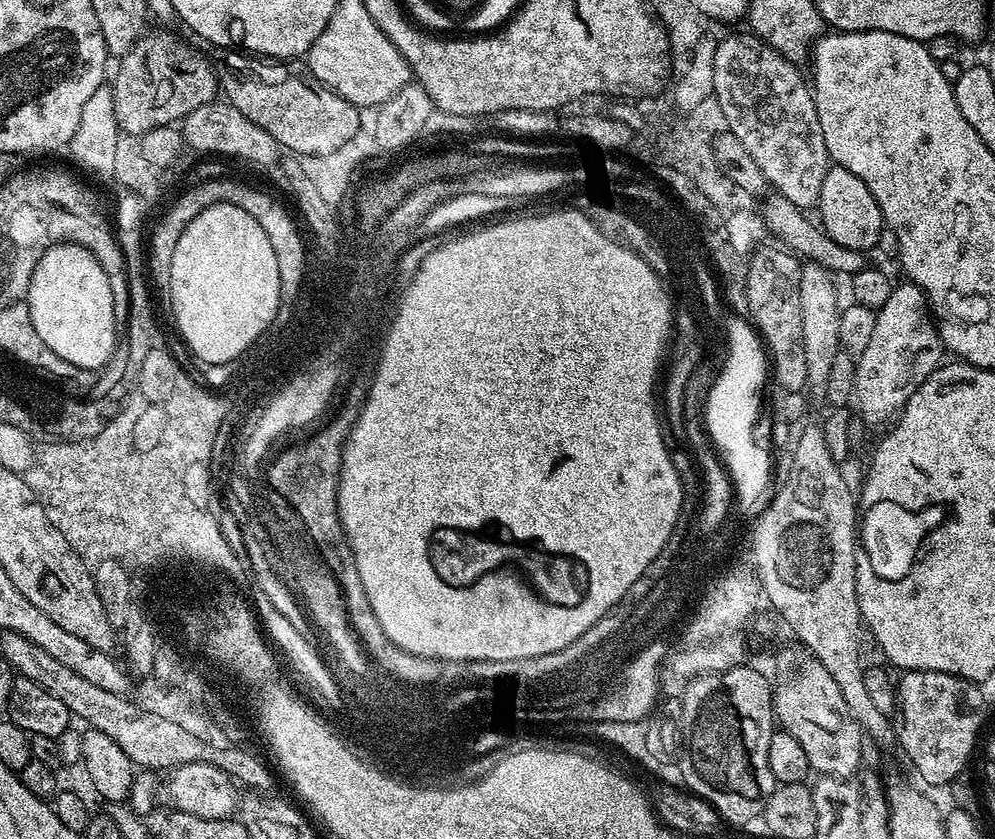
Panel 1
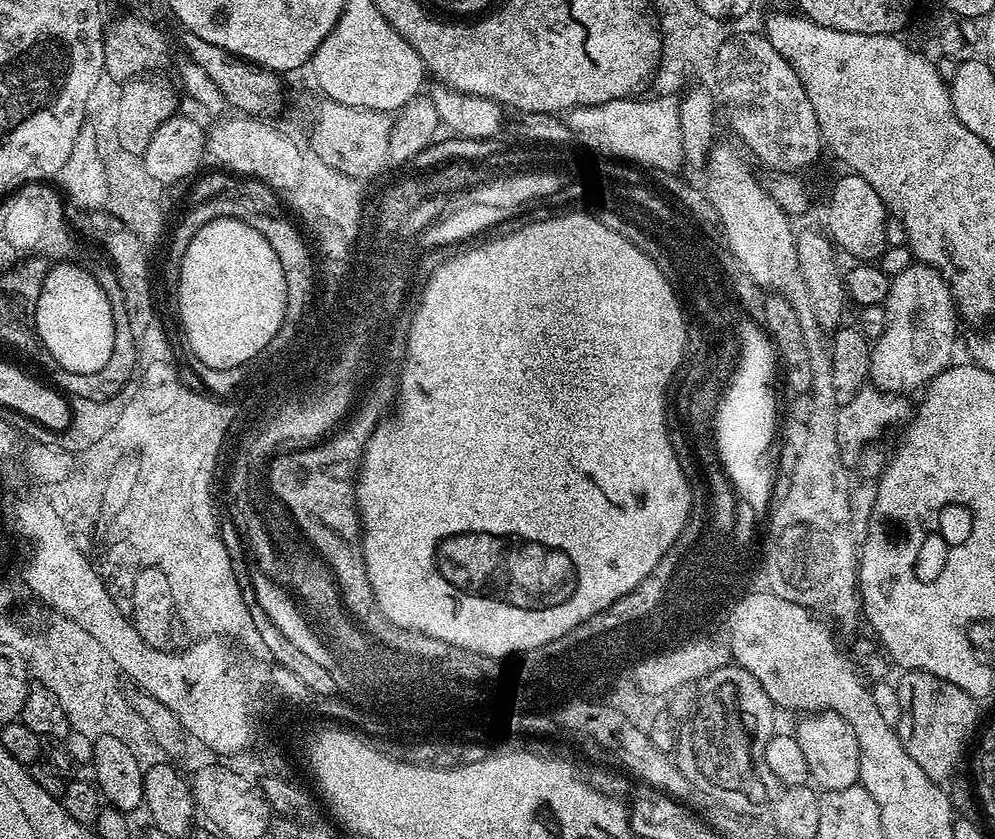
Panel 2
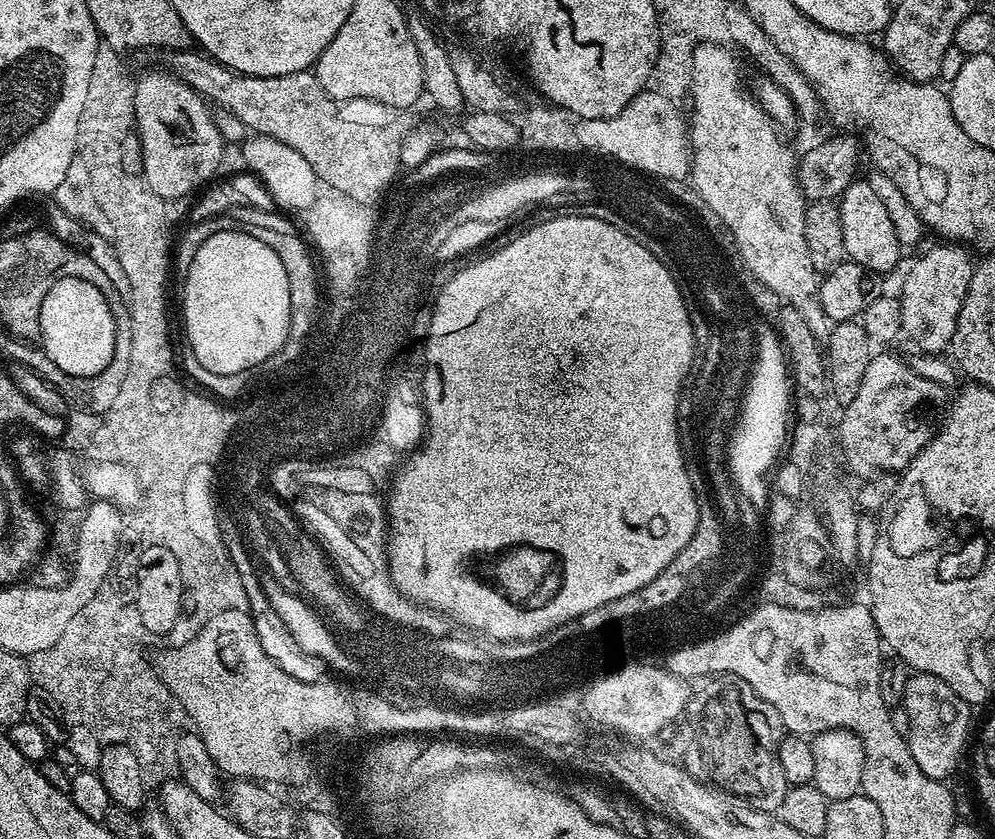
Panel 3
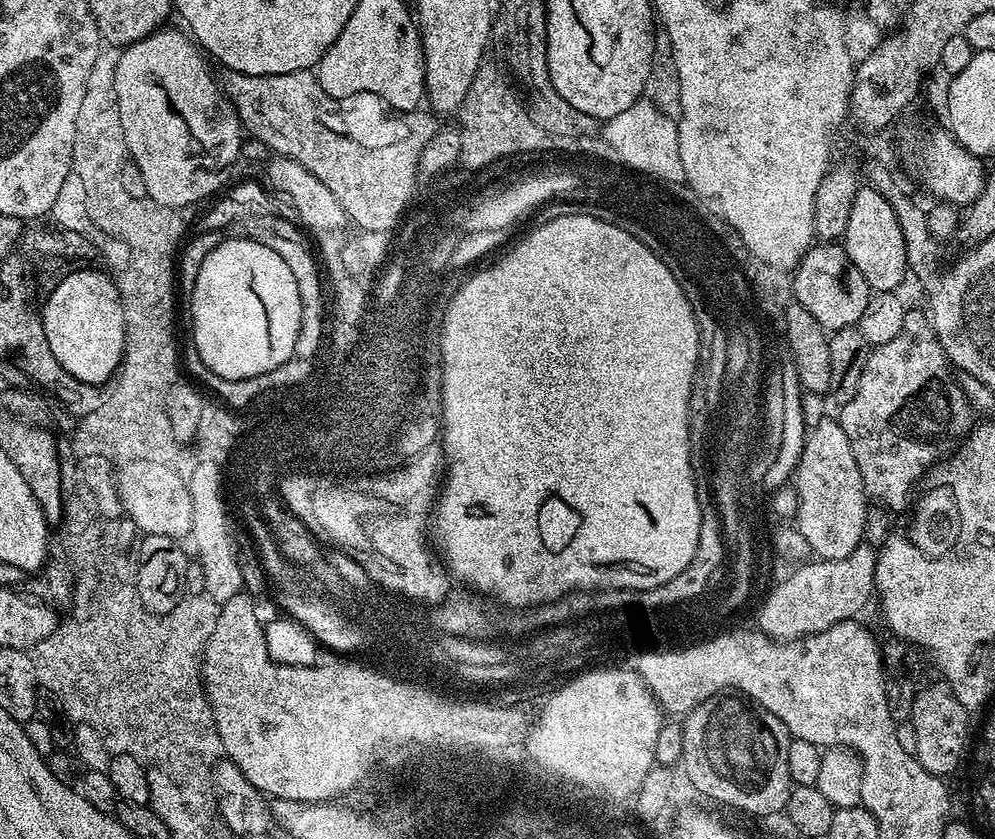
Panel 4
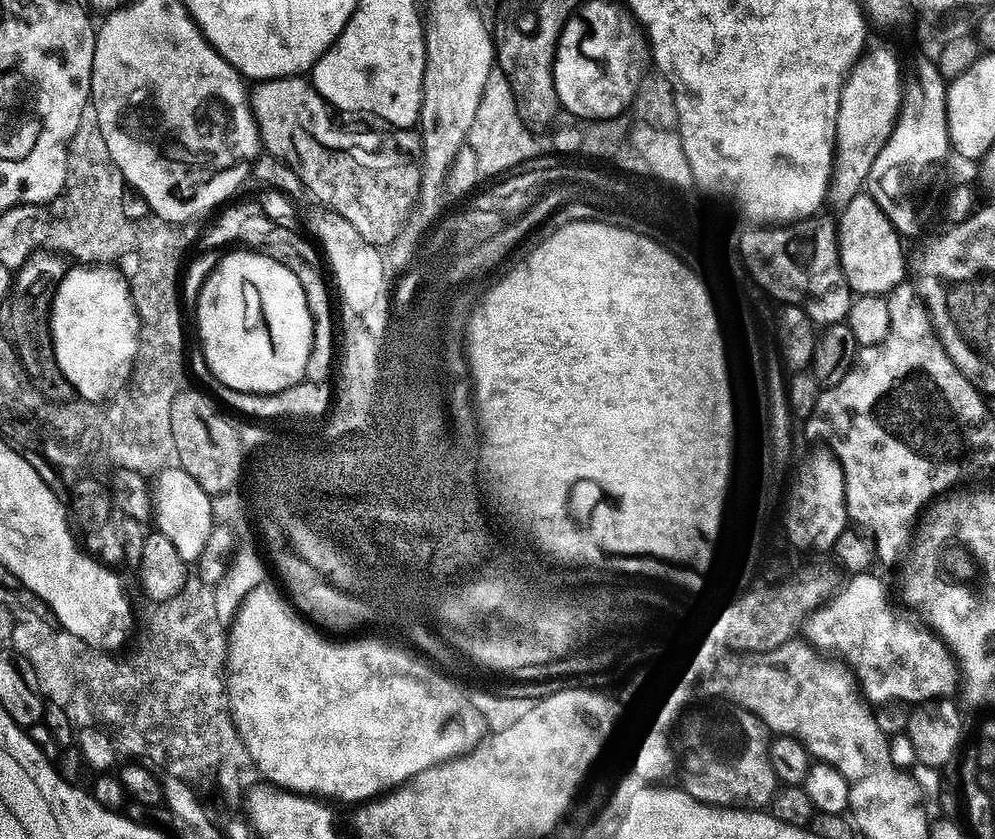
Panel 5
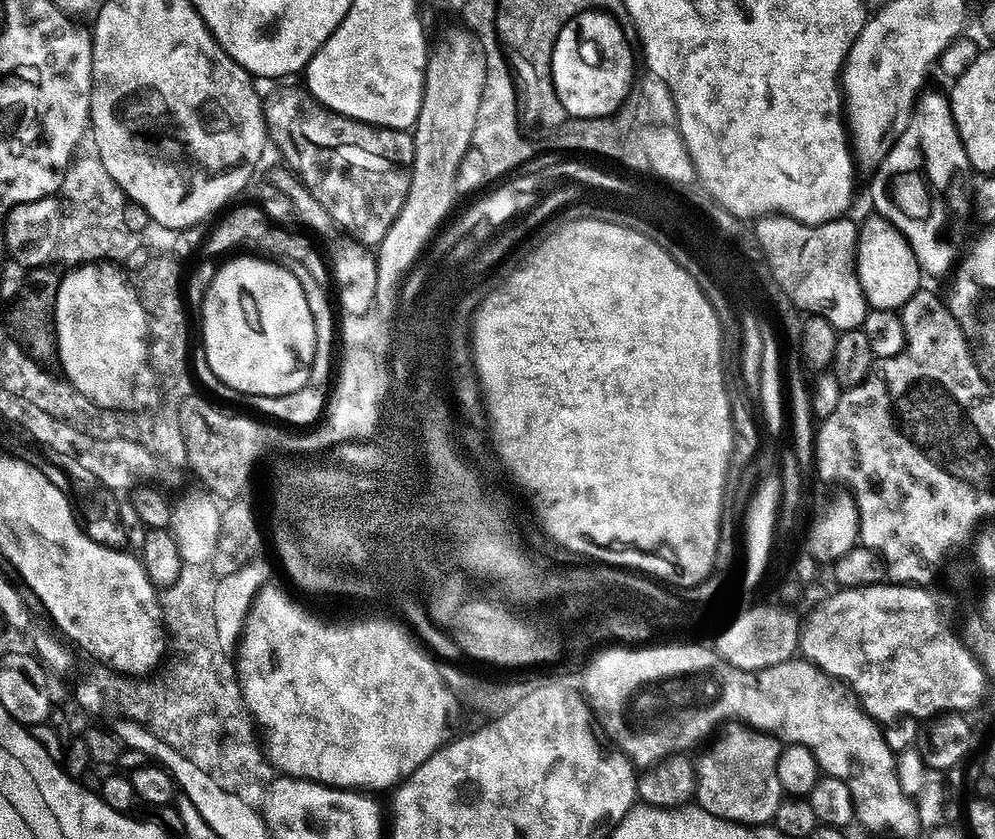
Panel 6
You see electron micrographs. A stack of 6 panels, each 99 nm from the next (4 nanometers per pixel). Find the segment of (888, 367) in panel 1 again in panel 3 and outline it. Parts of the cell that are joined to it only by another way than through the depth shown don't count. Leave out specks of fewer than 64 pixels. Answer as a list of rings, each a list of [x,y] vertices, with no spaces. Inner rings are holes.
[[[936,242],[936,245],[934,245],[933,248],[926,249],[925,252],[909,266],[908,273],[905,274],[904,281],[900,284],[900,292],[898,291],[898,299],[900,301],[900,330],[905,337],[908,335],[909,338],[920,347],[917,349],[919,349],[921,353],[940,354],[952,343],[952,331],[954,330],[954,326],[958,320],[958,314],[960,313],[960,301],[966,298],[968,287],[972,281],[972,273],[974,271],[974,260],[971,260],[971,258],[968,257],[968,252],[969,249],[959,242]]]

